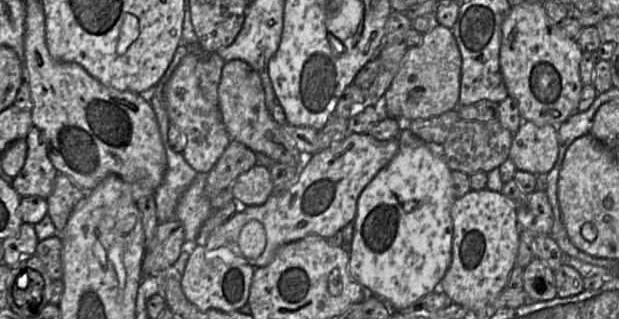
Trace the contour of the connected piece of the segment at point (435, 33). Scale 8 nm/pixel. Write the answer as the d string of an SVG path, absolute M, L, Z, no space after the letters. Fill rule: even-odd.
M435 23L423 34L420 45L408 48L398 72L382 98L382 117L390 116L402 122L409 122L457 109L461 68L461 53L451 29Z

